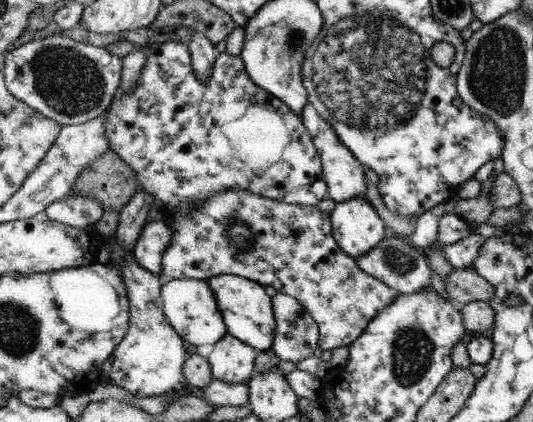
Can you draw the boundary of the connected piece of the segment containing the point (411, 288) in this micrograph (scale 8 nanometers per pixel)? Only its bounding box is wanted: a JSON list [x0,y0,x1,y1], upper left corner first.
[356,233,431,295]

